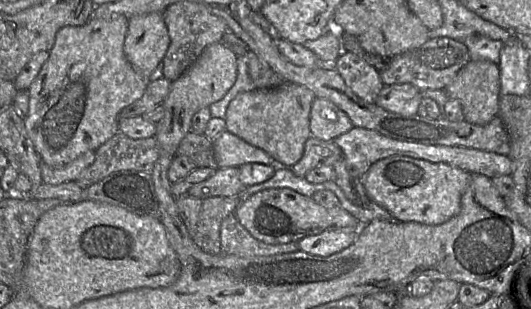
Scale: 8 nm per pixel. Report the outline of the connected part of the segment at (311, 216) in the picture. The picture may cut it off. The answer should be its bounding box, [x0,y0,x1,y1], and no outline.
[234,188,362,244]

